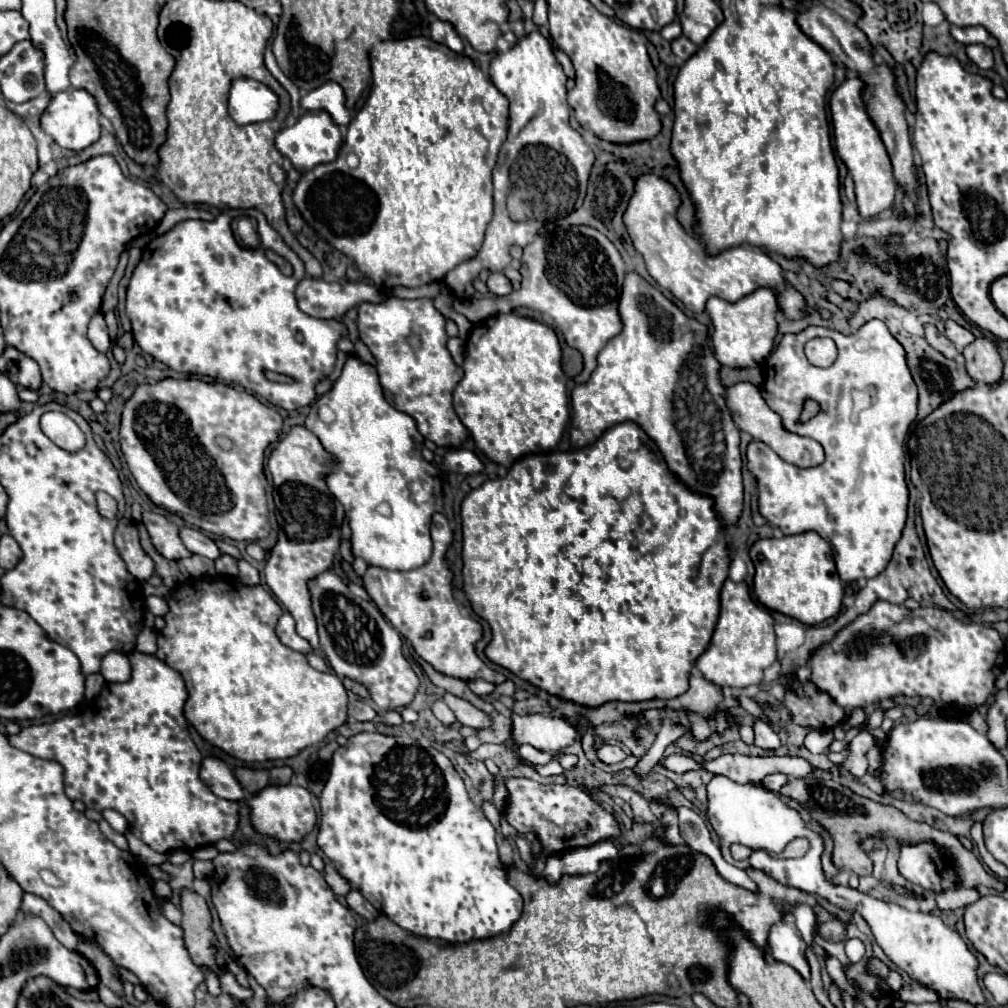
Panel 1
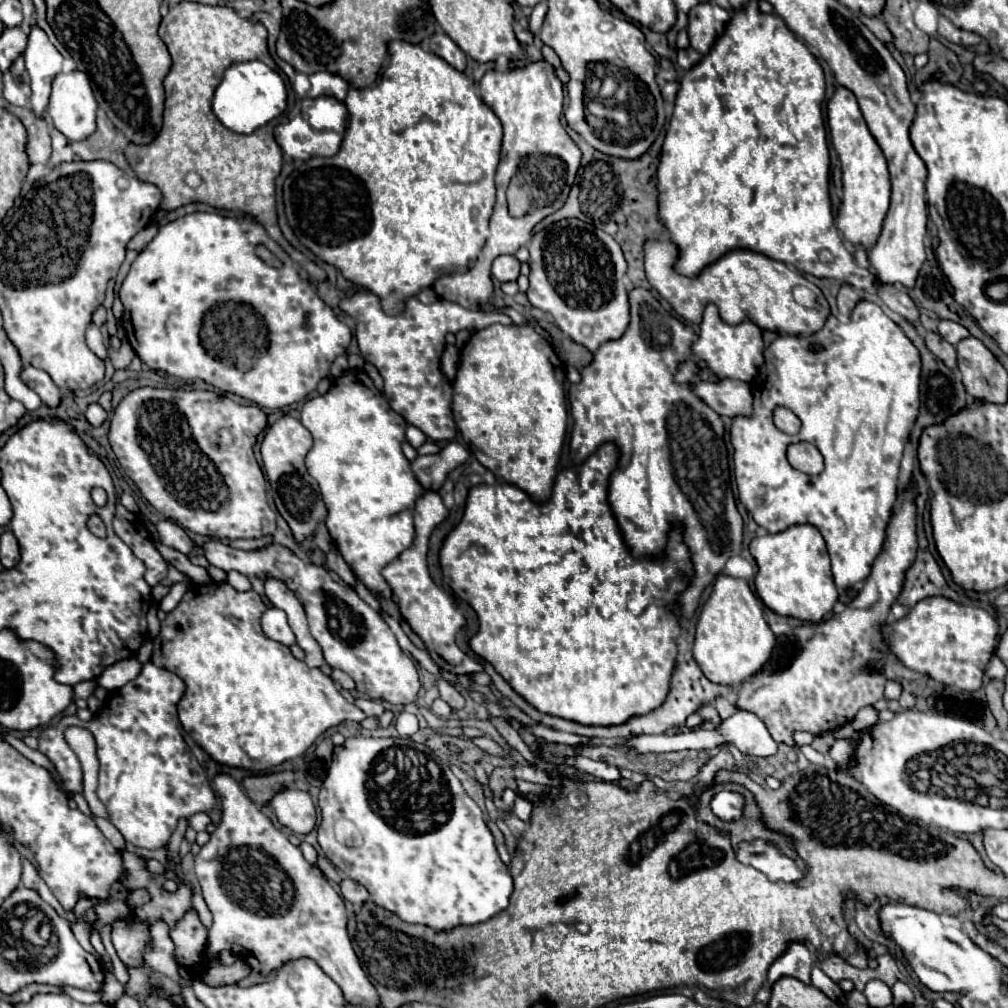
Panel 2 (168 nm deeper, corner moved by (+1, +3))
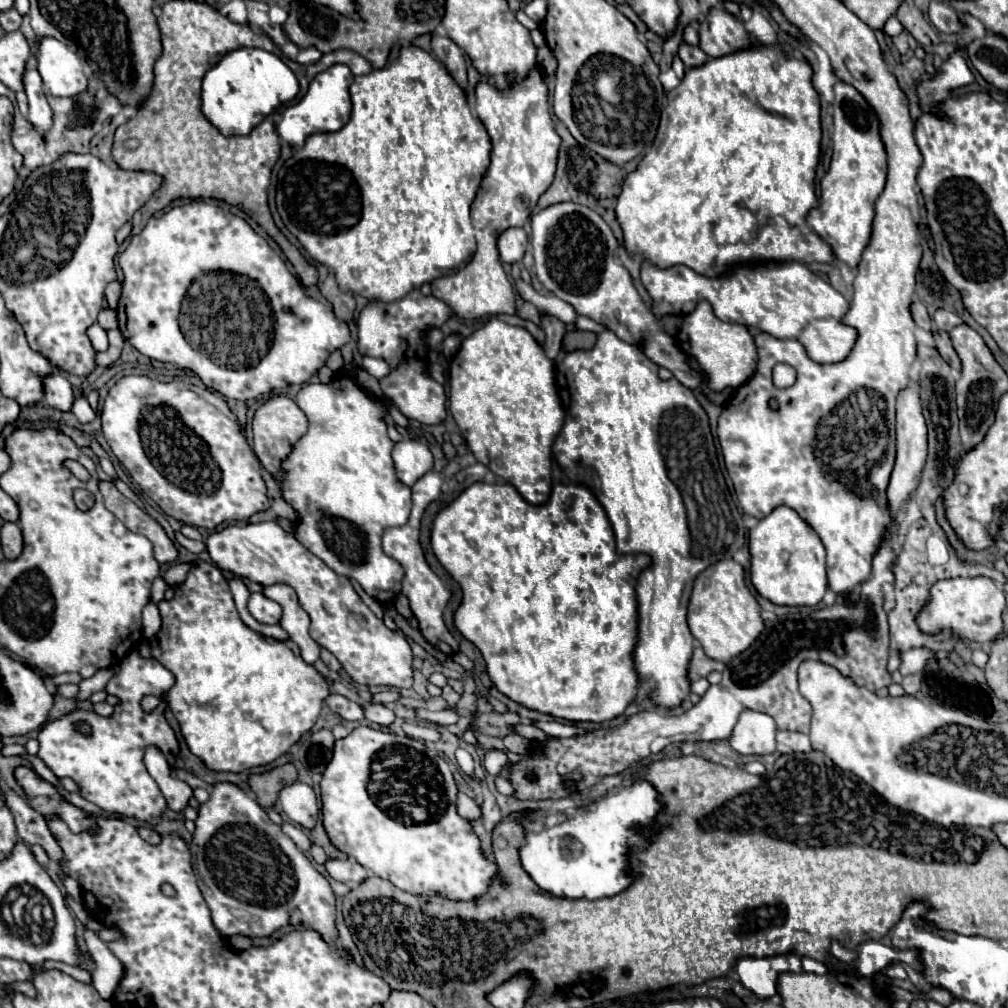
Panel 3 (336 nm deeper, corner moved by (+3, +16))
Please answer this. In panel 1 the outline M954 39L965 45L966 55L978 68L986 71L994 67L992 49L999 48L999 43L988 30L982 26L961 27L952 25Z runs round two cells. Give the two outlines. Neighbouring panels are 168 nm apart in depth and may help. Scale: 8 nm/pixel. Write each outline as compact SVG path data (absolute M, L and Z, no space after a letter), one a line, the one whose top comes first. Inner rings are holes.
M952 25L951 33L954 39L962 45L984 44L990 49L999 48L998 40L992 34L989 34L986 28L979 25L969 27Z
M968 44L965 45L966 55L978 68L986 71L994 67L994 56L992 49L984 46L984 44Z

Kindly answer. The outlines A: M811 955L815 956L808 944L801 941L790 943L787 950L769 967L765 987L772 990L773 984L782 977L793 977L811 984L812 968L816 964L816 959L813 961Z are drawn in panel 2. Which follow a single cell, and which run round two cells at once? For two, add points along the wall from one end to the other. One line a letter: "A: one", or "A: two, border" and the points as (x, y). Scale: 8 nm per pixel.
A: one

